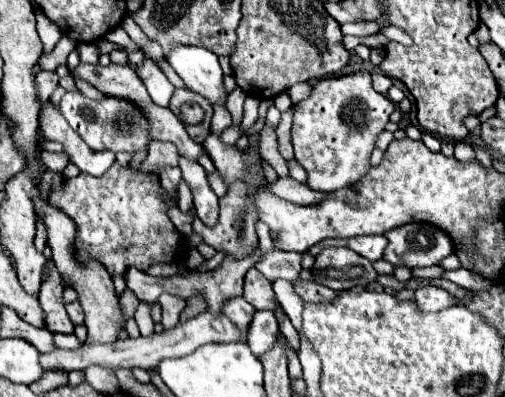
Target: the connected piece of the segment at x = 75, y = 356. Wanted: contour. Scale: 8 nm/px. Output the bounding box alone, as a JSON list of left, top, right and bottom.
[40,312,242,372]

